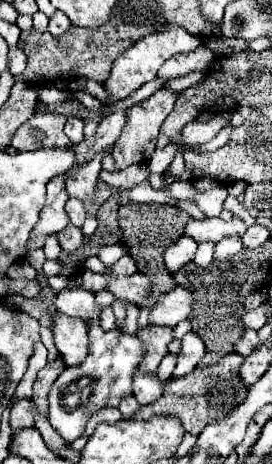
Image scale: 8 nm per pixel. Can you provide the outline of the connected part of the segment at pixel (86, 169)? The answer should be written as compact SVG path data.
M111 149L103 150L96 156L96 161L90 161L90 163L82 165L80 169L74 169L70 173L70 177L66 177L70 197L86 199L88 195L92 195L96 181L98 181L98 173L102 171L102 157L108 154L111 154Z

